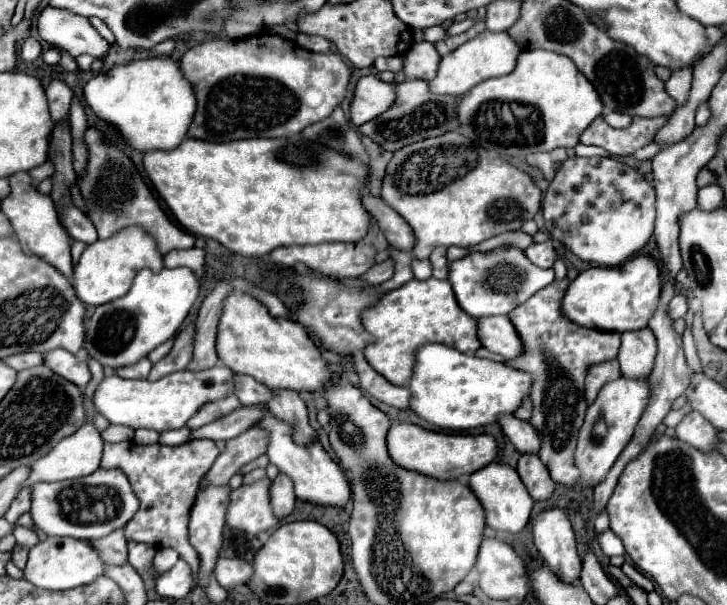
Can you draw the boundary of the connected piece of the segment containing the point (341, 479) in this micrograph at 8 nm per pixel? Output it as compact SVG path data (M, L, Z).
M269 411L265 413L265 419L261 419L259 427L271 431L271 441L267 447L269 461L273 465L277 465L279 471L285 471L293 479L295 495L299 501L307 501L313 505L325 505L325 507L345 507L349 503L351 491L345 481L345 475L319 443L315 443L313 447L295 445L291 439L291 427L287 423L281 423L279 419L275 419Z

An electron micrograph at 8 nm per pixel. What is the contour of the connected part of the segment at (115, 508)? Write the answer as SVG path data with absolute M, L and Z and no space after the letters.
M99 467L95 473L81 479L35 483L31 489L31 517L45 535L55 537L73 537L85 541L101 539L117 529L123 529L139 509L139 499L131 489L129 479L119 469Z

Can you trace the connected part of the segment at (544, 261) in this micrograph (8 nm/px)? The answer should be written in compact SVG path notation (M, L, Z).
M551 239L543 243L533 243L529 249L525 249L525 255L541 268L552 268L557 258Z

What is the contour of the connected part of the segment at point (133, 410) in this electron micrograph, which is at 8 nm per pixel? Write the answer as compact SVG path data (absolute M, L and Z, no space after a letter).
M215 365L205 371L177 371L159 381L131 381L121 379L119 375L105 377L95 395L93 405L95 409L115 425L127 425L133 429L153 429L157 433L169 429L181 429L203 405L213 403L217 399L225 399L227 395L235 393L233 371L225 365Z

